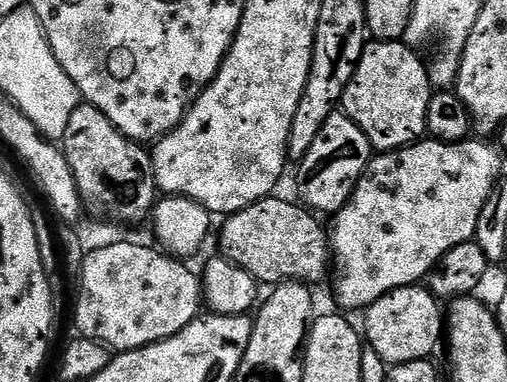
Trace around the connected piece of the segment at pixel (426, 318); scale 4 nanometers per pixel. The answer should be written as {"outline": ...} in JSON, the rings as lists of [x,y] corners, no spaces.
{"outline":[[[421,285],[411,287],[400,287],[391,293],[387,293],[379,301],[375,301],[364,312],[365,327],[363,335],[367,340],[368,350],[379,353],[387,365],[395,363],[406,363],[407,361],[419,361],[428,359],[434,353],[437,342],[443,339],[443,307],[436,295],[432,291]]]}

